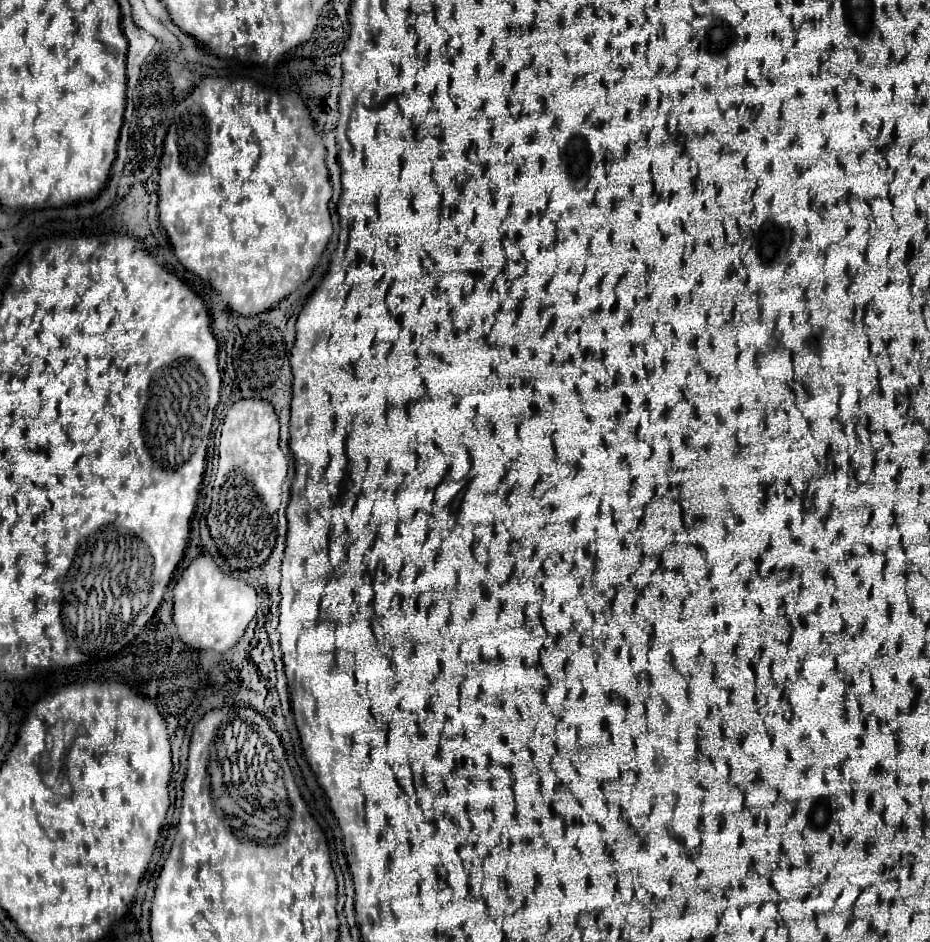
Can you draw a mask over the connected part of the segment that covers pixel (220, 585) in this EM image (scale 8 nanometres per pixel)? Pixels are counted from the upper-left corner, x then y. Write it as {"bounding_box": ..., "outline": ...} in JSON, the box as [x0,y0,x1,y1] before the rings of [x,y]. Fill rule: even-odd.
{"bounding_box":[174,553,256,653],"outline":[[[202,553],[182,573],[174,587],[174,623],[182,643],[202,649],[224,653],[232,649],[244,635],[248,623],[256,613],[256,591],[242,579],[234,579],[218,563]]]}

